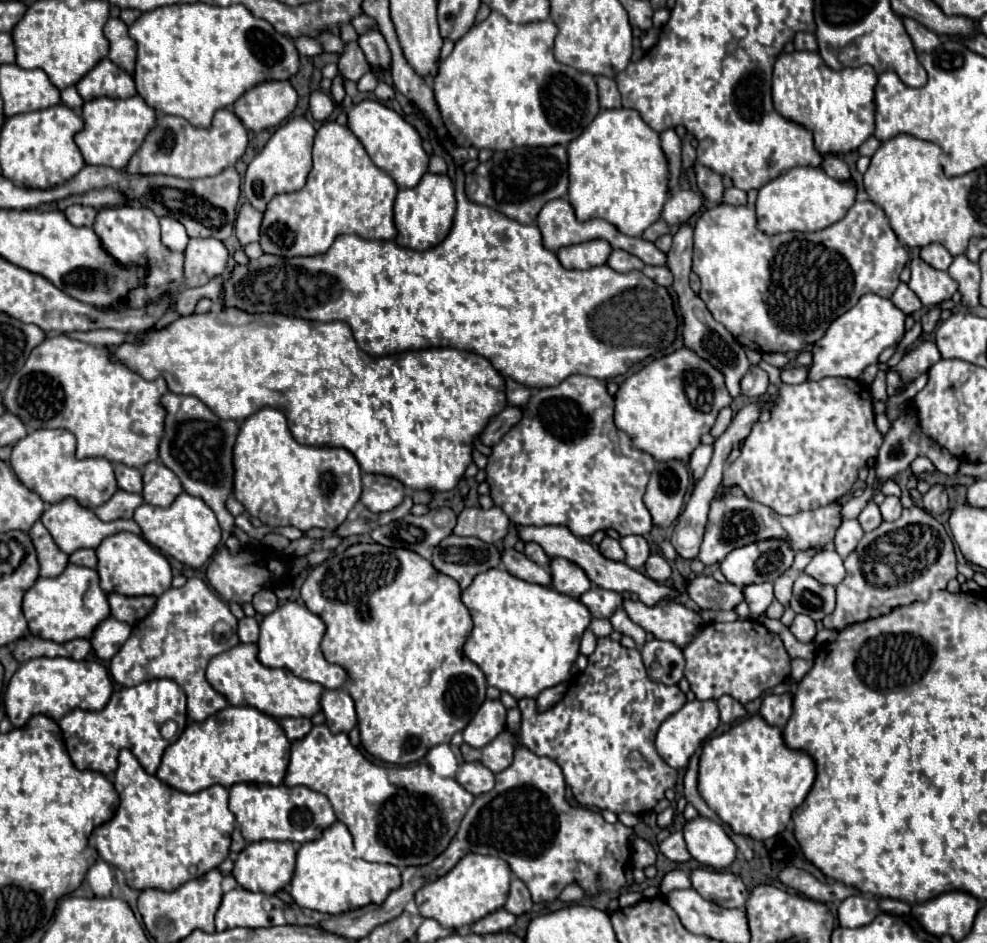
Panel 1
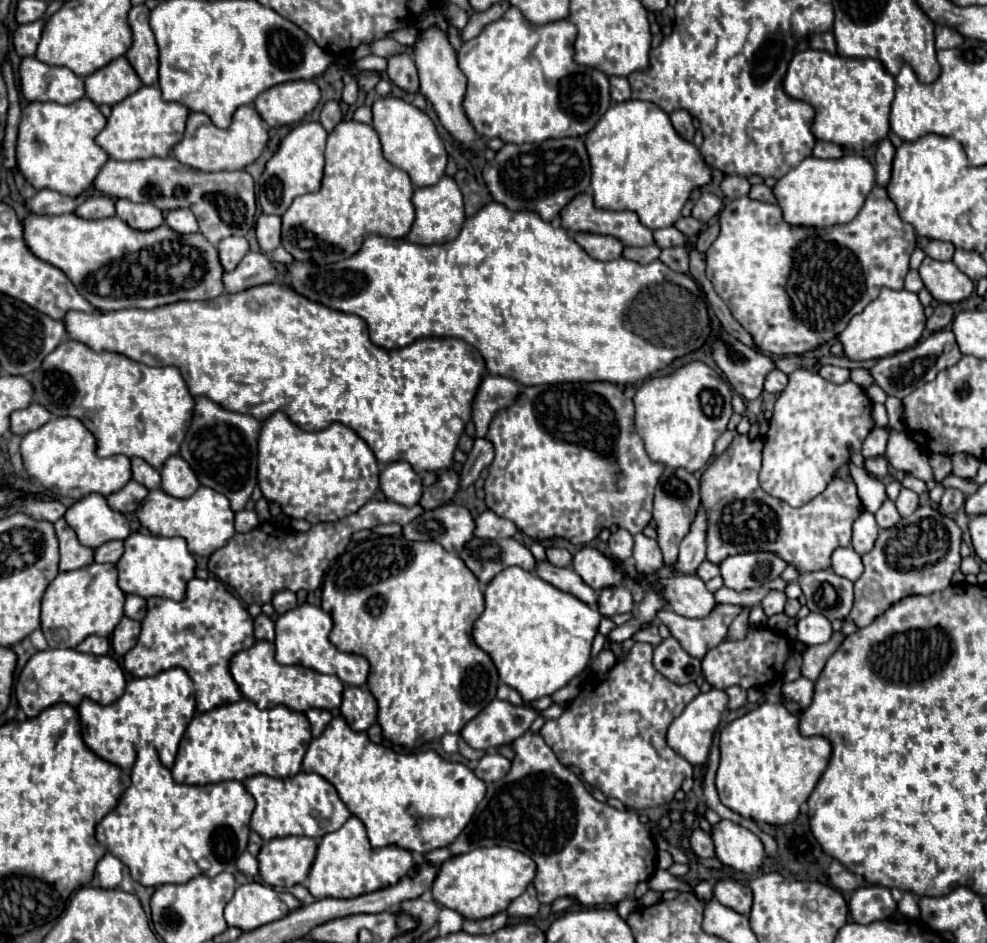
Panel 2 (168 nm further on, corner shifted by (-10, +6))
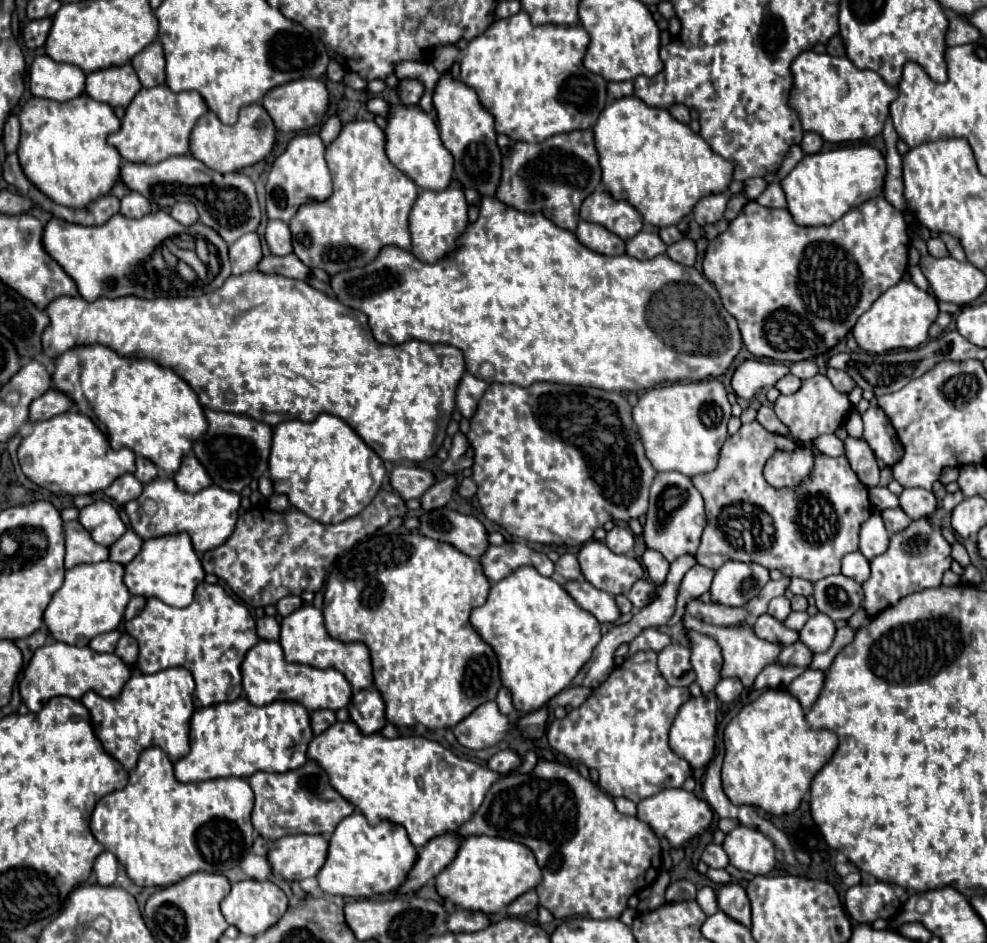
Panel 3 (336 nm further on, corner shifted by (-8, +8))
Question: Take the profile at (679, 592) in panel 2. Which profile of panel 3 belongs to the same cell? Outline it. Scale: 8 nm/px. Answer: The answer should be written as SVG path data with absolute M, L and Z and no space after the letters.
M699 597L689 601L689 605L685 609L689 615L693 615L705 623L711 623L711 625L737 625L737 623L747 621L747 617L749 617L747 609L743 609L743 607L733 609L727 605L717 605L715 601L703 603Z

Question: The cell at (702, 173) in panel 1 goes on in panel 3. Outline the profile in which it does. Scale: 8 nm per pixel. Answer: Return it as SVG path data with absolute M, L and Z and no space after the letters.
M753 177L753 179L747 179L745 183L743 183L743 195L747 197L747 199L757 199L761 193L763 193L763 189L765 189L765 179L761 179L761 177Z

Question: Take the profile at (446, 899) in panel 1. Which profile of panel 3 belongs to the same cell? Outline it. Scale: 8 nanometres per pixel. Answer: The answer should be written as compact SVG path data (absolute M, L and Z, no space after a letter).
M467 837L461 841L455 859L437 875L435 889L439 897L467 911L499 913L521 893L533 889L541 881L541 869L535 855L521 843L501 837Z

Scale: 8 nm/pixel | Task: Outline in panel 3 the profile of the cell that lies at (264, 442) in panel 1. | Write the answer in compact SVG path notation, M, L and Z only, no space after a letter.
M323 413L313 423L303 421L281 421L273 427L273 443L269 455L269 477L277 495L287 495L289 503L305 513L307 517L319 523L341 523L357 513L361 513L371 499L377 495L383 477L385 465L373 449L339 417Z

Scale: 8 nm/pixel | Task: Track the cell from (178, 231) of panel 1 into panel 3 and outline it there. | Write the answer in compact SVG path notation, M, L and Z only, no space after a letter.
M177 203L171 207L171 217L181 225L197 223L197 209L193 203Z

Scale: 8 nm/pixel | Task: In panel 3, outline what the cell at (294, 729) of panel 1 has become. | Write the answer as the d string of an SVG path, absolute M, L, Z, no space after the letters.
M329 709L311 711L311 727L313 727L313 733L315 735L323 733L333 723L335 723L335 713L333 711L329 711Z

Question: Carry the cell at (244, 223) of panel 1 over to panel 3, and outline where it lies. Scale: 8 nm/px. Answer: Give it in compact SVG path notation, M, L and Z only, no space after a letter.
M269 219L265 227L265 241L273 255L287 255L291 253L291 231L285 221Z

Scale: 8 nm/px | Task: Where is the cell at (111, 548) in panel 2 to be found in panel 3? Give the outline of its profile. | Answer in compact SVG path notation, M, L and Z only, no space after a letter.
M129 529L123 537L119 537L119 539L109 547L109 559L127 565L127 563L137 555L137 551L141 549L141 543L143 543L143 539L141 539L133 529Z

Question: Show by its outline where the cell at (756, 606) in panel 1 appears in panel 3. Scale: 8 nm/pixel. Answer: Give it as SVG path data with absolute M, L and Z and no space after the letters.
M785 595L781 597L773 597L773 601L769 601L769 609L767 613L779 621L783 621L789 613L791 613L791 605L789 605L789 599Z

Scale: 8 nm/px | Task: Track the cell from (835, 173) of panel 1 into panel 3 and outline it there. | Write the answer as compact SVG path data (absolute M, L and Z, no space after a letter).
M805 133L803 141L801 141L801 149L803 153L819 153L823 149L823 139L817 133Z

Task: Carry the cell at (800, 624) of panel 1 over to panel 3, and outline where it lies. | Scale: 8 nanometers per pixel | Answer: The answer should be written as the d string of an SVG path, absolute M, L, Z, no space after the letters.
M817 613L809 617L805 627L799 631L799 641L805 643L813 653L823 653L831 647L835 637L835 623L825 617L825 613Z

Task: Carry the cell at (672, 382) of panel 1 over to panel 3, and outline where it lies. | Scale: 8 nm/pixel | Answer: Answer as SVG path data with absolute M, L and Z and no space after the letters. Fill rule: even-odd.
M719 379L679 381L669 387L647 389L633 407L633 421L645 445L645 455L655 471L679 471L687 477L713 471L723 441L727 439L727 421L731 417L731 403ZM699 409L723 409L723 419L717 427L705 427L699 419Z

